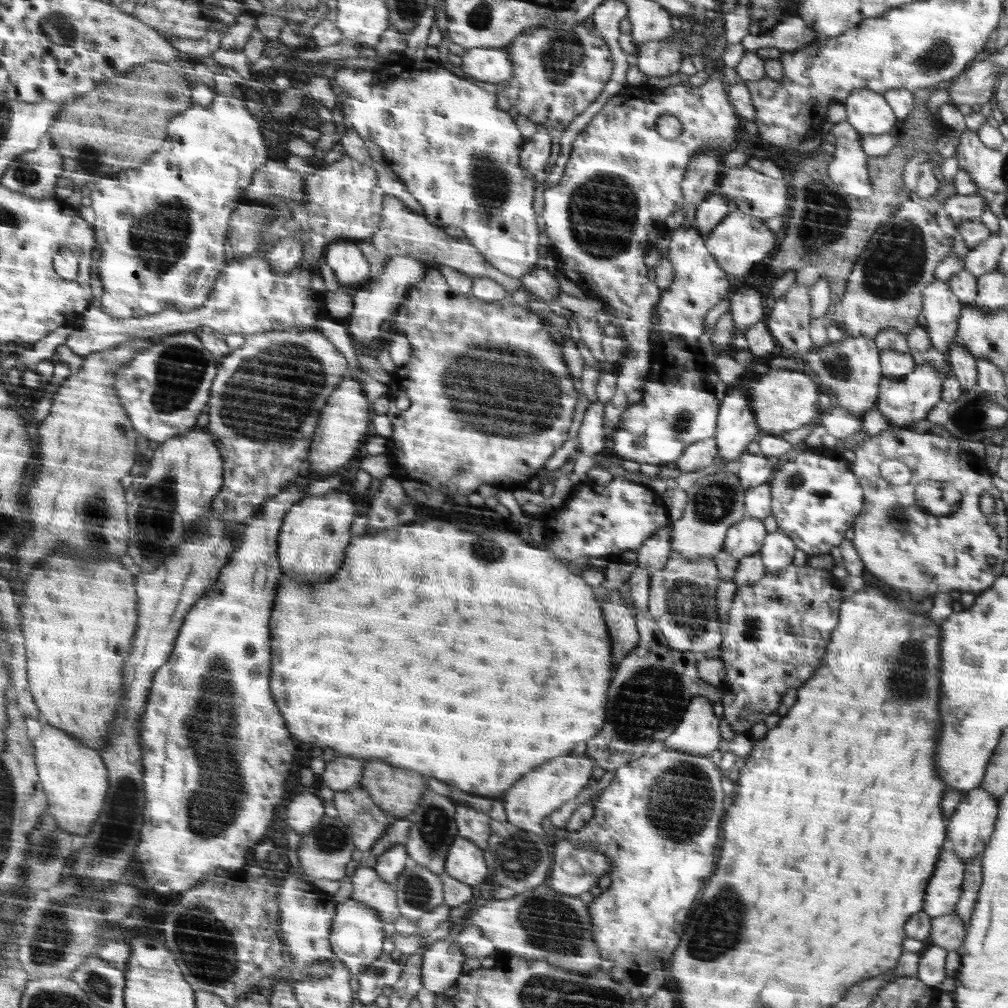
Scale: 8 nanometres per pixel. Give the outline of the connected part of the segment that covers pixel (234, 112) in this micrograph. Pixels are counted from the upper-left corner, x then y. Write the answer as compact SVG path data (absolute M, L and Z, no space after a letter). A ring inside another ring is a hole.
M215 96L215 101L209 106L195 105L191 107L186 113L178 115L170 122L169 137L167 140L174 142L174 146L168 146L162 150L162 154L154 156L152 162L148 162L146 166L138 169L126 169L124 174L118 174L118 176L108 176L104 180L100 180L92 187L92 206L98 214L95 220L96 226L98 226L98 242L102 246L102 260L100 260L100 274L102 274L102 282L104 288L110 288L105 290L106 296L102 300L102 308L105 313L110 316L119 319L126 318L140 318L144 314L158 314L158 312L164 312L168 308L180 308L180 310L194 310L194 308L200 308L208 302L210 294L213 294L213 290L216 289L217 282L221 278L221 274L225 268L232 262L233 259L226 256L226 238L229 238L230 233L230 221L234 214L234 209L238 200L244 196L244 188L250 184L252 180L252 174L266 164L266 158L268 158L268 148L264 144L264 138L262 138L262 132L260 132L260 126L258 122L254 120L254 116L244 108L242 100L236 100L234 96Z

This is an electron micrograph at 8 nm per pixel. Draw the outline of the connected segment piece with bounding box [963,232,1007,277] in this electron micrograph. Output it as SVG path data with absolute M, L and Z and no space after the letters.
M998 232L997 234L990 233L986 241L977 242L977 246L970 249L963 260L964 270L980 277L997 268L1001 252L1006 246L1006 240L1003 234Z

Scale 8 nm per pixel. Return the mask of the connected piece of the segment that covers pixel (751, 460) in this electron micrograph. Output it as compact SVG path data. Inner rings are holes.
M746 450L737 462L737 473L745 490L768 482L772 477L775 466L768 461L768 456L757 453L751 454Z

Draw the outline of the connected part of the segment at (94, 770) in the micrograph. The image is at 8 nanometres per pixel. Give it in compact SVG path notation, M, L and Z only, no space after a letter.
M45 723L34 741L41 779L52 802L52 812L60 826L72 834L88 834L106 806L111 790L111 776L105 759L91 746L67 730Z

